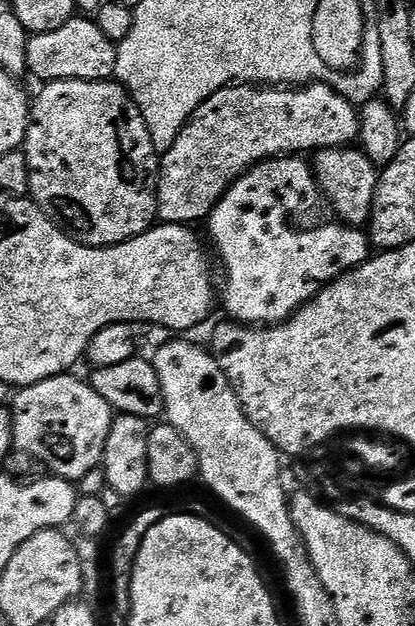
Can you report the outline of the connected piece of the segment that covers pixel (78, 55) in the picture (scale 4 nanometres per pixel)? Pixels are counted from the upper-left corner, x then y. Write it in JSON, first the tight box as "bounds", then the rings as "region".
{"bounds":[27,16,117,83],"region":[[[82,16],[70,18],[61,28],[44,34],[33,34],[27,40],[27,68],[40,78],[40,83],[61,80],[106,82],[115,78],[117,46],[101,32],[98,21]]]}

